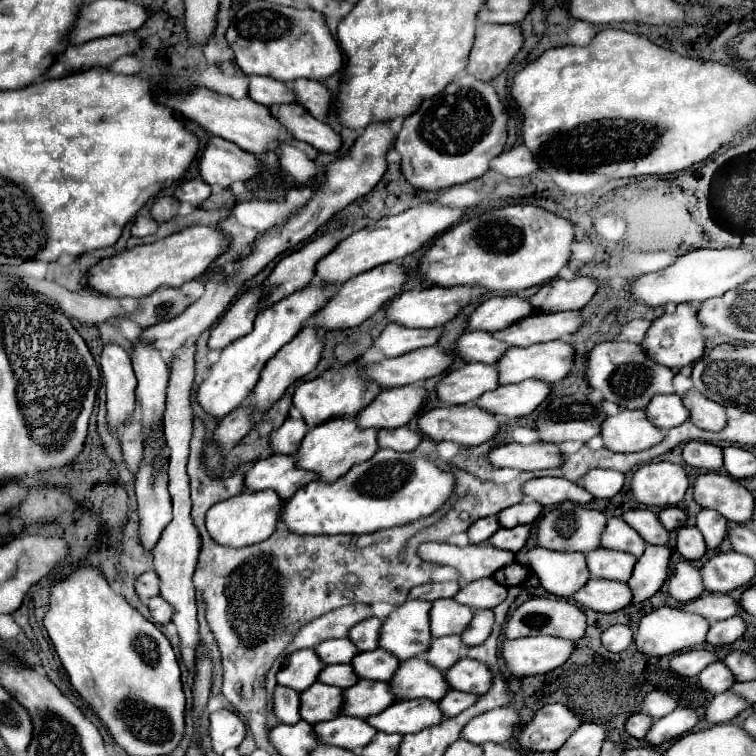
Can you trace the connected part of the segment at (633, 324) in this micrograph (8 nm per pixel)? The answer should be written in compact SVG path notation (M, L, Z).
M630 320L628 324L622 326L622 330L618 332L618 336L614 340L626 340L626 342L634 342L634 344L640 344L646 330L650 328L652 322L648 320Z

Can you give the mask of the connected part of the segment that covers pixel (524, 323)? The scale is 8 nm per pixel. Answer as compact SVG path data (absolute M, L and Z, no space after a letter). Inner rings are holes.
M554 312L554 314L530 314L528 318L494 332L508 346L526 347L538 342L550 342L560 336L572 334L580 328L580 312Z

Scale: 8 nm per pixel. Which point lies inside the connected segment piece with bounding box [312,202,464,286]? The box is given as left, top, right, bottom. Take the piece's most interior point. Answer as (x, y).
(406, 232)

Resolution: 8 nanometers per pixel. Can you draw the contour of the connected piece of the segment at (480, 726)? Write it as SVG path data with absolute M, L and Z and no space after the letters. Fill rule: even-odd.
M508 706L496 708L496 710L490 710L472 718L464 726L464 732L460 736L472 744L484 744L484 742L502 744L514 734L516 724L518 724L516 710Z

